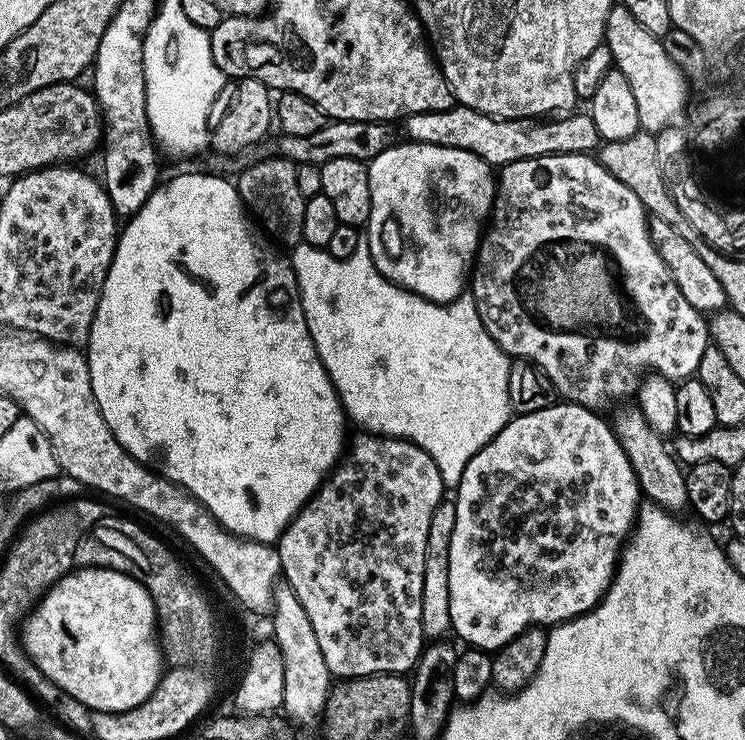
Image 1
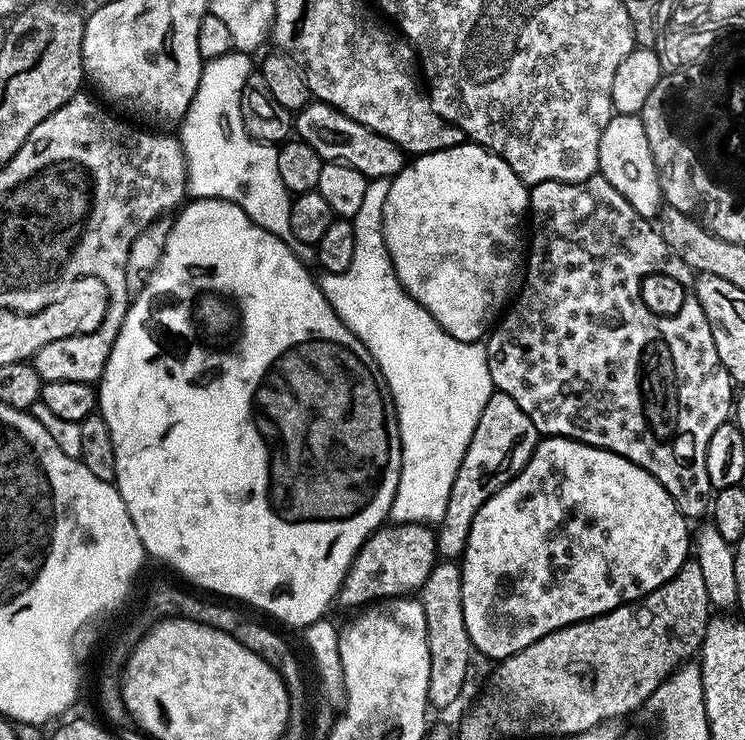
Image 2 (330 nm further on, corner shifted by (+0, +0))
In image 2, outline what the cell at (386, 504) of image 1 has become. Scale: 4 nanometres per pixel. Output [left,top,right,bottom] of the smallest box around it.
[338,524,438,610]

